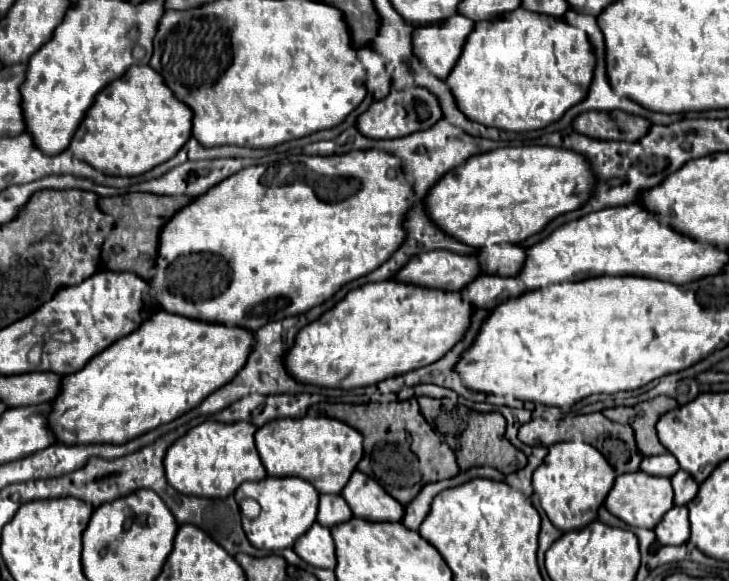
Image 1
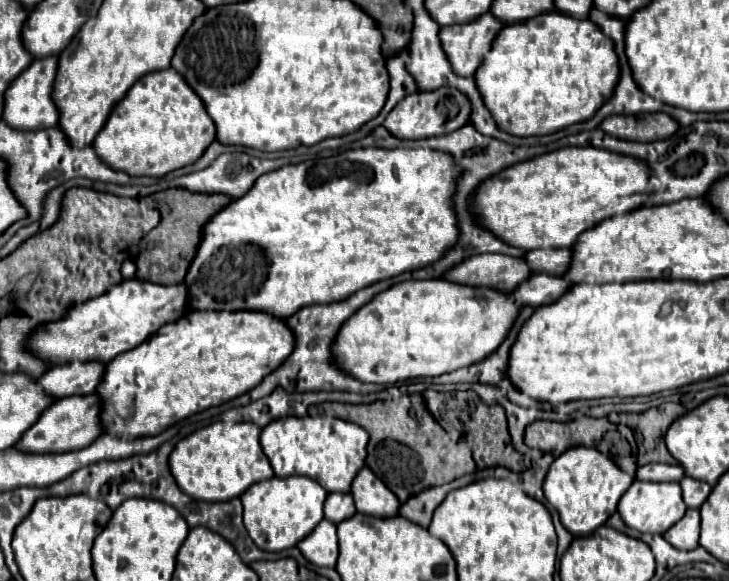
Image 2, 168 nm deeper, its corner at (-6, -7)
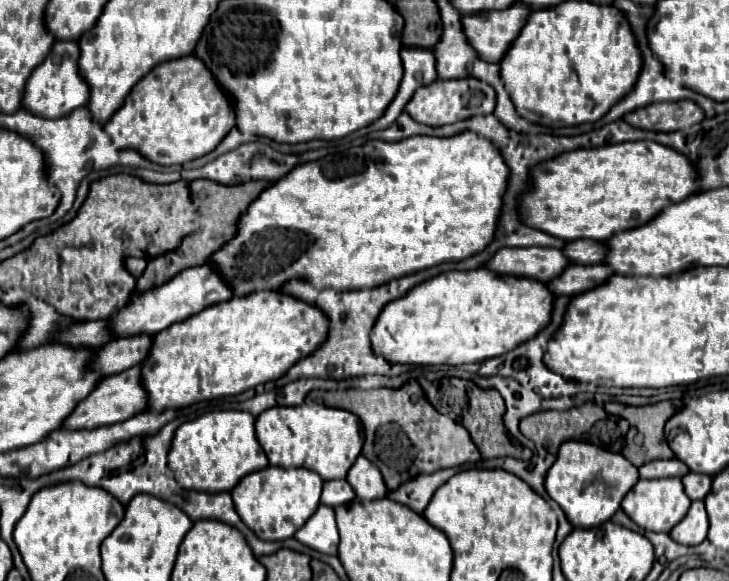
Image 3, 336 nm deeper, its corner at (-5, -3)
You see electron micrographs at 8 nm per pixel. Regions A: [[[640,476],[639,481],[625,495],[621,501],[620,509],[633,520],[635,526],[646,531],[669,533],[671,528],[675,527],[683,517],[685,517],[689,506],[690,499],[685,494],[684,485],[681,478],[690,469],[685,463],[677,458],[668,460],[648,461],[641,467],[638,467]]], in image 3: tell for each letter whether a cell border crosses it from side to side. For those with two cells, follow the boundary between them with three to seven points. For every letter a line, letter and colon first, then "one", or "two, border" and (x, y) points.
A: two, border (640, 478), (660, 477), (680, 478)

